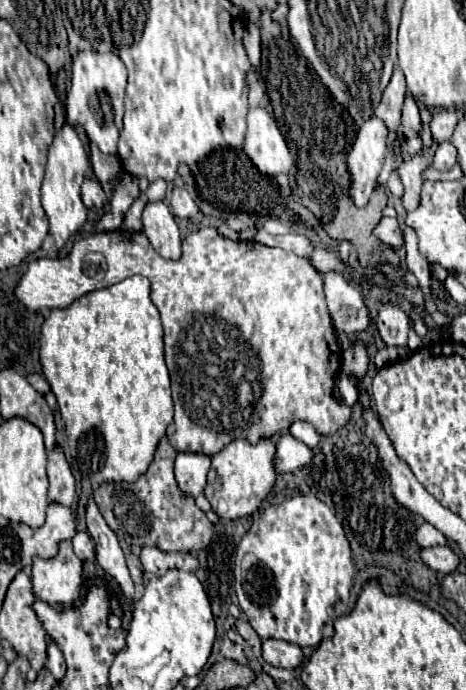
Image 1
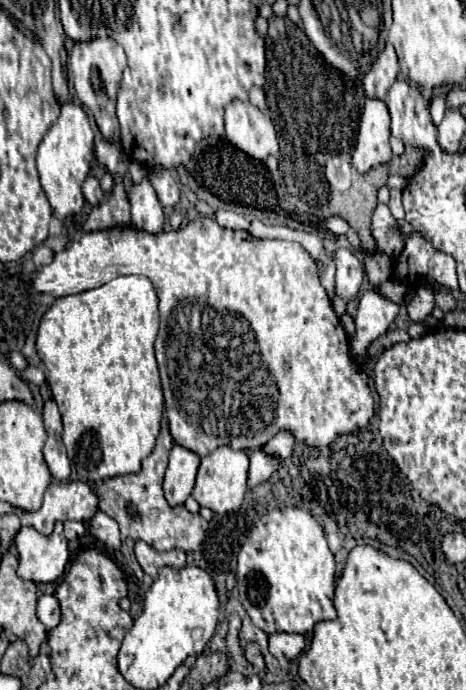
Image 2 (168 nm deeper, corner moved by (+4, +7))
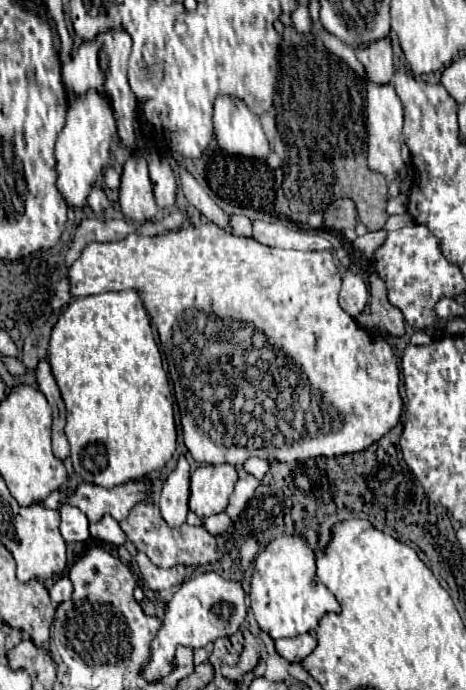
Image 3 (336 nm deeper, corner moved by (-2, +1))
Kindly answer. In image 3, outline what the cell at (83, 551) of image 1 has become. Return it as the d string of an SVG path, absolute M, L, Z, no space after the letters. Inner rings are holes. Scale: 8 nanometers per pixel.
M72 504L60 506L60 534L66 542L86 542L88 534L88 518Z

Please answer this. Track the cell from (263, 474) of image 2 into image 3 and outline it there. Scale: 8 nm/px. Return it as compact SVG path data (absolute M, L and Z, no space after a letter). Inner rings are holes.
M238 470L238 482L234 486L234 494L230 496L230 502L228 502L228 508L226 508L226 514L230 518L236 518L244 510L244 506L248 504L250 496L254 494L258 484L260 482L254 476L246 474L244 470Z

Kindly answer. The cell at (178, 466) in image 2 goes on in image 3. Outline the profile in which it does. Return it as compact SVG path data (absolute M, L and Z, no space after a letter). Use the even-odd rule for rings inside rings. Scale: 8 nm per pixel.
M180 456L176 470L168 474L158 498L160 514L168 526L182 526L186 522L188 494L190 494L190 464L184 456Z

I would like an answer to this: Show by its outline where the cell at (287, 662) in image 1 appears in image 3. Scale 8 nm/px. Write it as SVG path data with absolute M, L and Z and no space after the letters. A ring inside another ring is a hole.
M300 634L294 638L276 640L276 650L288 662L302 662L316 648L316 638L312 634Z

